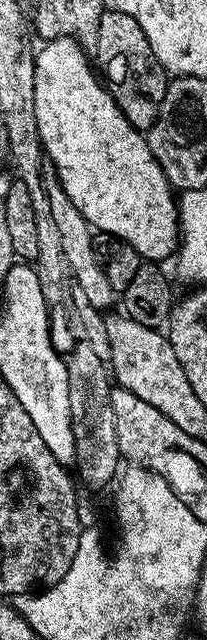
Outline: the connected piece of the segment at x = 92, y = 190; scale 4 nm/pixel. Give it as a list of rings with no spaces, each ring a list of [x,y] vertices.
[[[73,37],[50,40],[44,47],[41,53],[36,53],[33,66],[35,118],[41,146],[55,166],[63,190],[67,190],[67,198],[75,202],[75,210],[79,210],[79,214],[83,214],[86,222],[98,233],[106,232],[106,237],[126,240],[141,255],[142,261],[165,262],[179,248],[179,200],[173,185],[151,154],[146,133],[127,122],[123,110],[99,79],[90,57],[89,60],[85,57],[88,56],[86,49]]]

